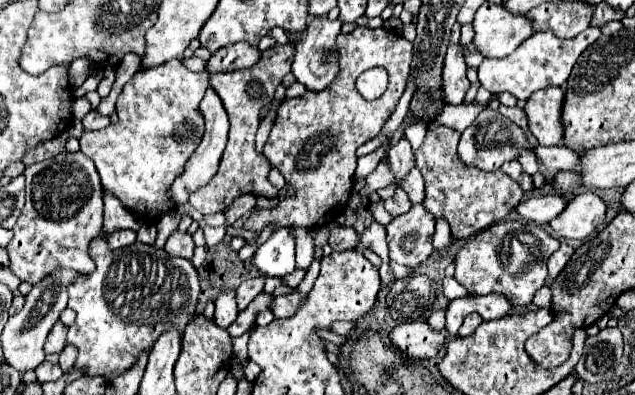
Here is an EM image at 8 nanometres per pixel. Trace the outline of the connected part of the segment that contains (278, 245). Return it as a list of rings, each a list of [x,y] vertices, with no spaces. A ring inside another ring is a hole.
[[[277,229],[255,253],[253,265],[267,277],[283,277],[295,269],[295,235]]]

